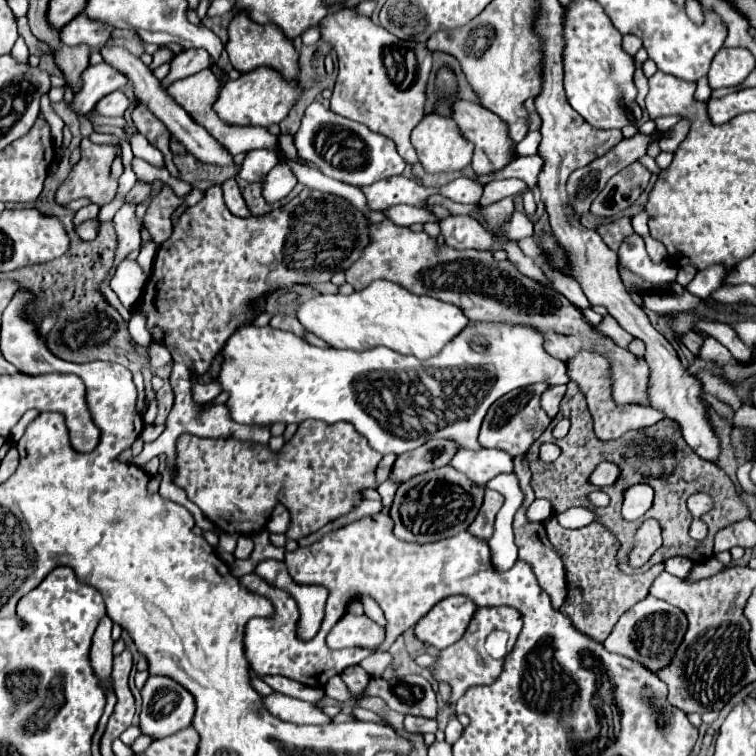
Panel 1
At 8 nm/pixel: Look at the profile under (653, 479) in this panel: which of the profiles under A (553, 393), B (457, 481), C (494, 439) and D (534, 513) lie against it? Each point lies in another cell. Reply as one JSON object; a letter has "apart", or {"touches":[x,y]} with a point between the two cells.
{"A":{"touches":[562,398]},"B":"apart","C":{"touches":[536,440]},"D":{"touches":[548,500]}}

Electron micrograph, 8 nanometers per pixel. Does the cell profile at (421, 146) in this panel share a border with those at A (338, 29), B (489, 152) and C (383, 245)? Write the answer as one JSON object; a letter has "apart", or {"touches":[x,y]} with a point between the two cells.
{"A":{"touches":[410,139]},"B":{"touches":[464,136]},"C":"apart"}

